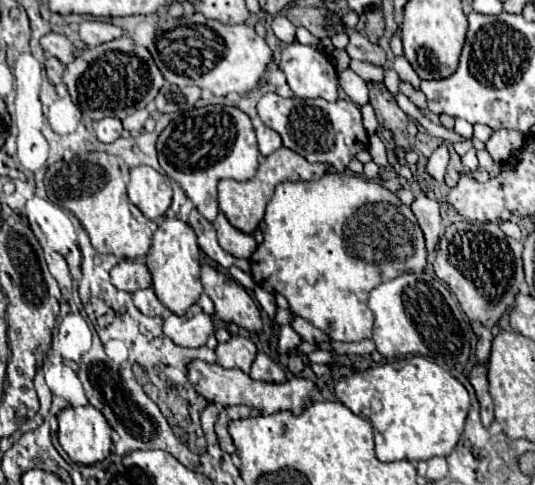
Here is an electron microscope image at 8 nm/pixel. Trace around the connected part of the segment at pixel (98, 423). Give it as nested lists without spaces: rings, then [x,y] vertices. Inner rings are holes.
[[[66,406],[58,424],[58,442],[74,464],[96,464],[110,454],[112,428],[94,406]]]

